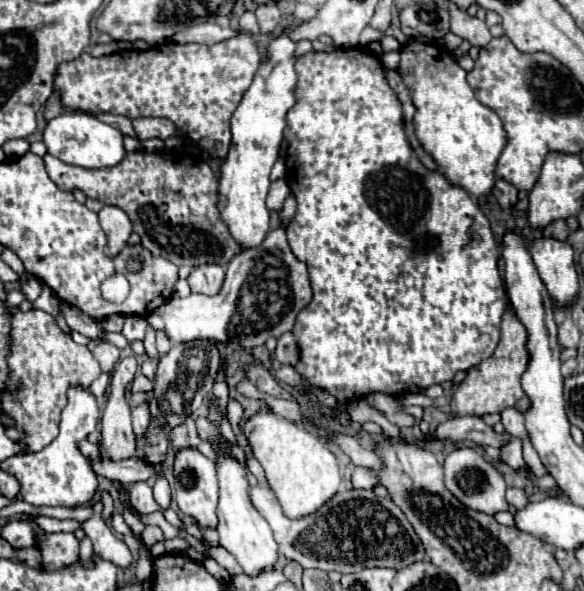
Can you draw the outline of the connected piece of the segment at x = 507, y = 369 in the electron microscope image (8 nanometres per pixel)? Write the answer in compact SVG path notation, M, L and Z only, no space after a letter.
M506 307L502 315L502 337L496 347L496 353L490 359L482 361L478 367L470 367L466 371L464 381L456 387L452 397L452 411L456 415L484 415L484 413L500 413L506 407L512 407L520 397L524 397L520 379L528 367L530 353L526 349L528 331L522 321L516 317L512 307Z

